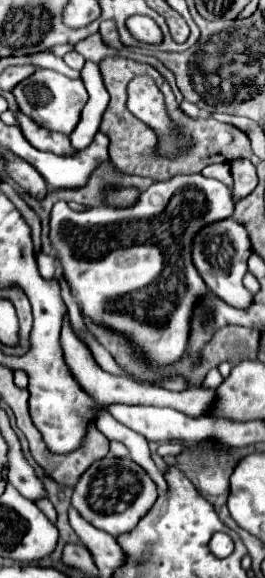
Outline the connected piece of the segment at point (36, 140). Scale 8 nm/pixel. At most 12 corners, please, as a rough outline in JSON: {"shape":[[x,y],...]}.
{"shape":[[16,112],[24,138],[34,148],[54,154],[76,152],[66,134],[42,130]]}

